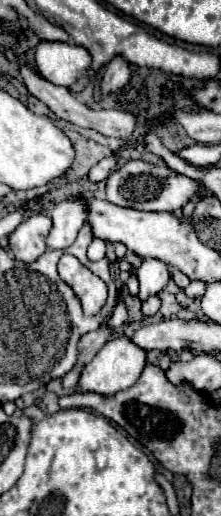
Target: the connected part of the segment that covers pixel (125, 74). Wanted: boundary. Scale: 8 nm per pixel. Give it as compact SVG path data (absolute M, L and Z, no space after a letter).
M114 57L108 65L106 71L102 75L102 83L100 83L100 93L102 95L110 95L120 91L132 77L132 69L128 65L128 61L124 61L122 57Z

